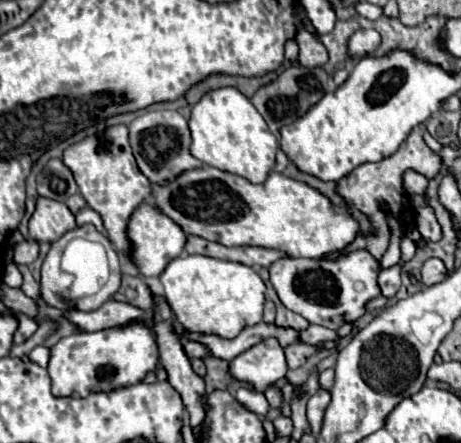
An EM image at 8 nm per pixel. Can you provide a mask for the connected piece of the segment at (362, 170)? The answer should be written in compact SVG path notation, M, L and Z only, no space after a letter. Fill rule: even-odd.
M415 128L415 130L411 130L409 138L399 146L399 150L395 154L391 154L391 156L387 156L387 158L383 158L381 162L375 162L375 164L361 164L351 174L347 174L345 178L341 178L337 182L337 194L345 200L345 204L349 204L351 208L357 208L359 212L363 212L369 218L369 222L373 226L373 232L371 234L359 232L355 236L355 240L345 246L345 250L341 250L341 252L329 252L323 258L325 260L335 260L335 258L339 258L341 254L347 254L347 252L369 250L373 258L381 260L381 256L387 252L389 240L391 240L391 228L389 228L389 218L387 216L393 214L403 228L409 228L411 224L415 224L415 212L413 212L411 200L409 200L409 196L405 194L405 188L403 188L403 174L407 170L415 170L417 174L423 174L423 176L427 176L431 180L431 178L435 178L439 174L441 166L443 166L441 156L435 154L425 144L425 140L421 138L419 130ZM383 204L389 208L389 212L385 212L381 208Z

